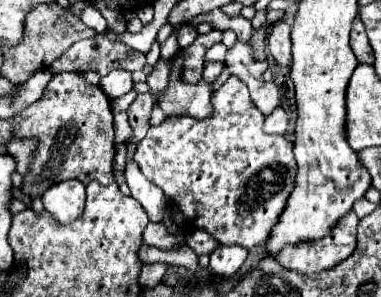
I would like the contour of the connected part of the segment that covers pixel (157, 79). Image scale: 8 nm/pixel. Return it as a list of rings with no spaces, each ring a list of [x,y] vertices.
[[[159,58],[151,74],[147,74],[147,84],[151,86],[151,94],[155,96],[157,92],[161,92],[167,86],[167,82],[169,82],[169,60]]]

